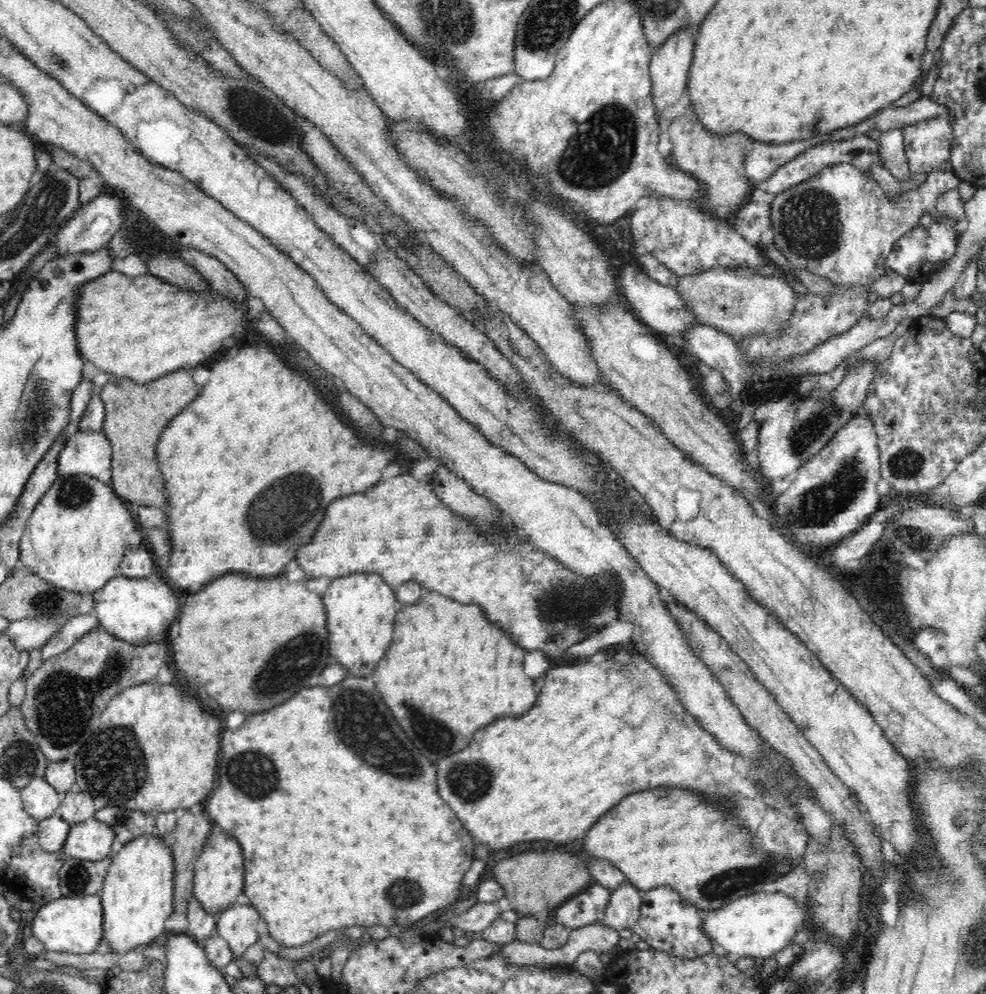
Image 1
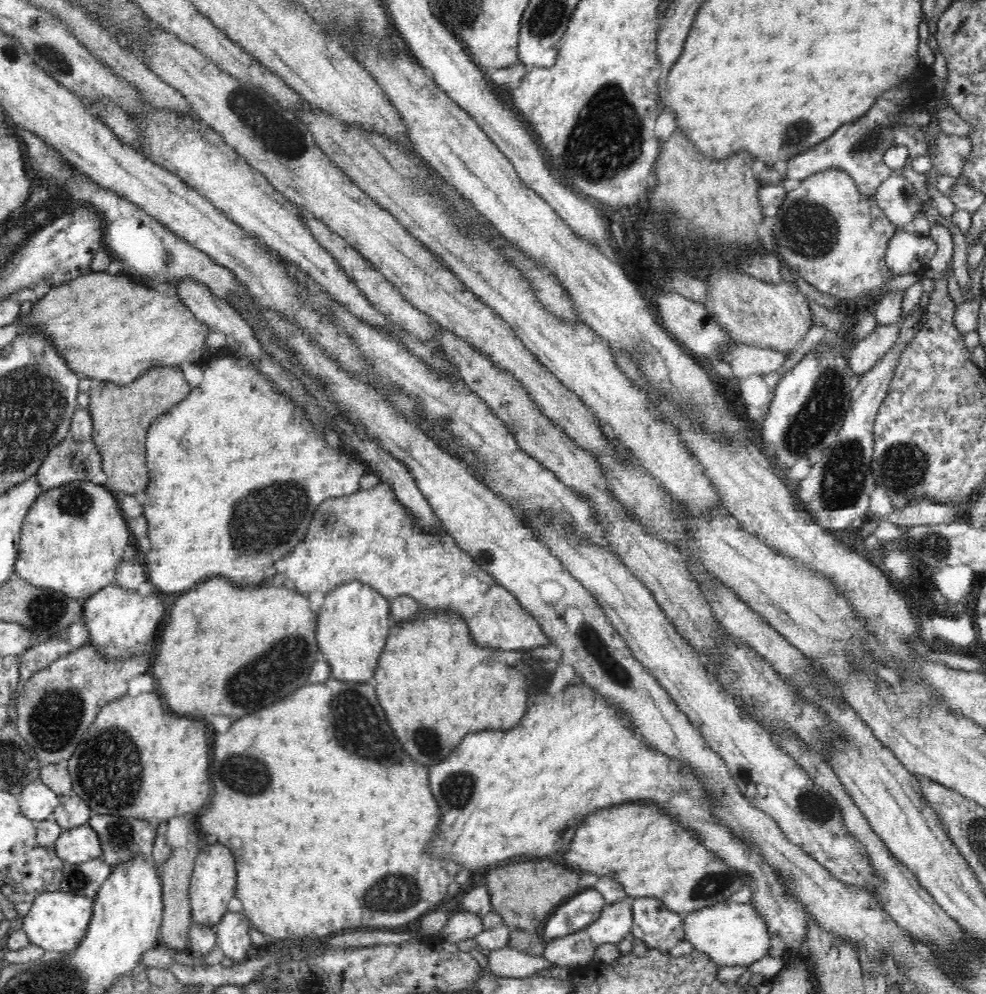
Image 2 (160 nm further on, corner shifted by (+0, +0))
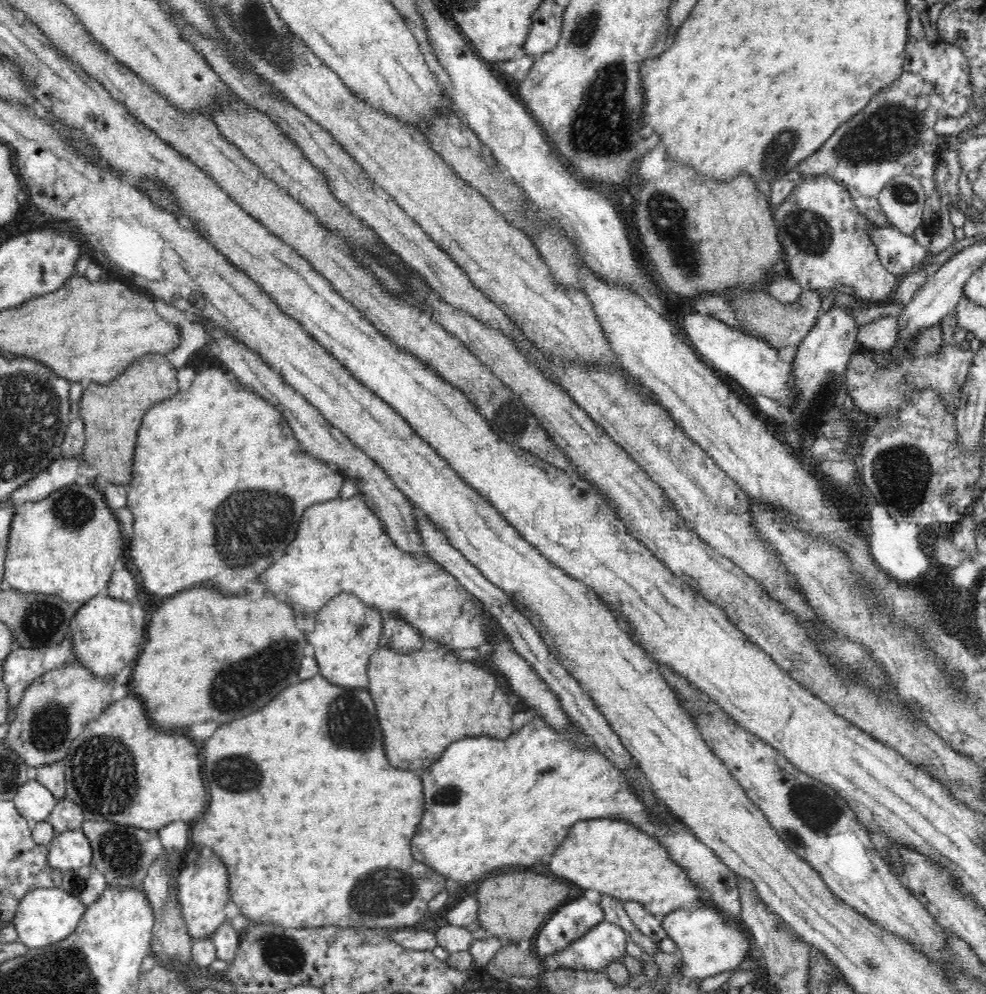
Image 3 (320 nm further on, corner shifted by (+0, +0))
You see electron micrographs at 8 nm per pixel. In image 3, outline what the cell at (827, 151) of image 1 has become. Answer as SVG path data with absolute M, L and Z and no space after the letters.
M914 37L909 38L904 63L903 74L898 81L879 90L878 94L870 100L870 104L860 114L854 116L854 120L850 118L846 124L839 126L838 130L831 134L832 138L828 139L818 151L798 163L797 169L805 178L828 174L842 185L846 185L860 213L882 227L890 225L878 202L880 191L895 176L902 173L911 174L920 180L925 190L923 226L928 230L928 227L938 225L940 208L933 169L940 162L939 139L944 136L935 131L935 124L942 117L962 116L970 106L970 67L960 49L944 42L930 44L926 39L917 41Z

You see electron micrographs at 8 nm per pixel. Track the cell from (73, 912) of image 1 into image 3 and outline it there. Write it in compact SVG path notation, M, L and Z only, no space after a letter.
M61 887L36 888L22 898L12 924L16 927L20 942L26 944L29 949L44 949L74 934L86 910L84 902Z

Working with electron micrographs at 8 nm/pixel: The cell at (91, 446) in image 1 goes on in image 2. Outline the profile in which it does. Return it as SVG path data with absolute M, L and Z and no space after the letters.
M70 432L50 449L36 475L45 492L76 479L102 486L107 483L98 445L93 440L76 441Z

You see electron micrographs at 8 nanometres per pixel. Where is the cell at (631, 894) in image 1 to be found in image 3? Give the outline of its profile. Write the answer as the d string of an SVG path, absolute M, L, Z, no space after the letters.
M604 918L586 934L556 951L552 958L562 969L604 970L614 960L622 958L628 935L622 925Z

